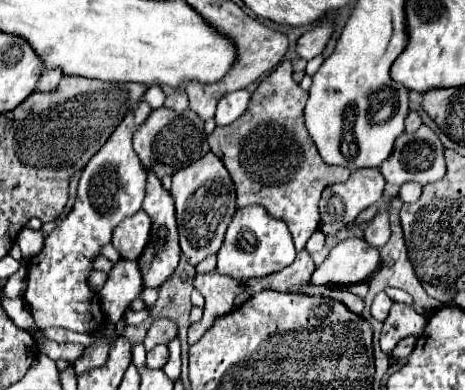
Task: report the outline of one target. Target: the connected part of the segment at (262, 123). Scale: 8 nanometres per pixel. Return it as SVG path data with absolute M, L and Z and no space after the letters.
M282 61L268 77L262 79L258 89L252 93L252 101L248 103L246 113L236 119L232 125L216 127L214 133L208 137L210 151L218 155L228 169L234 187L236 187L236 207L248 207L248 205L262 205L270 217L282 219L288 225L288 231L292 235L294 247L300 253L308 241L308 237L318 229L318 197L320 193L334 183L346 181L350 175L348 169L342 167L330 167L322 161L314 141L310 139L306 125L304 125L304 105L306 105L308 93L292 79L292 63Z

